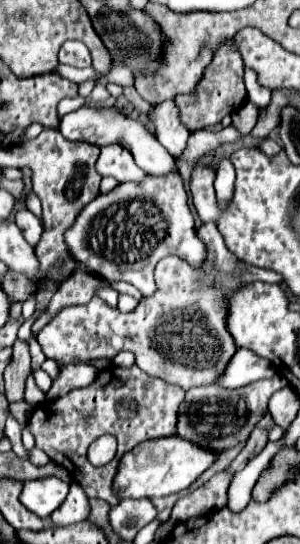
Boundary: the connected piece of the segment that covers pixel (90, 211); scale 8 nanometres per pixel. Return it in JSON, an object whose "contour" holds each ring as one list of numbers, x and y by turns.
{"contour":[[173,173,173,177,153,177,147,175,141,183,121,183,111,193,97,195,91,203,87,203,75,217,75,223,65,231,65,243,69,247,69,253,89,265,101,279,105,281,127,281,135,285,143,297,149,297,155,293,157,285,153,281,153,269,159,259,165,255,179,255,181,259,187,259,189,265,201,269,207,259,207,247,199,239,195,231,195,219,187,203,187,193,181,181,179,173]]}

